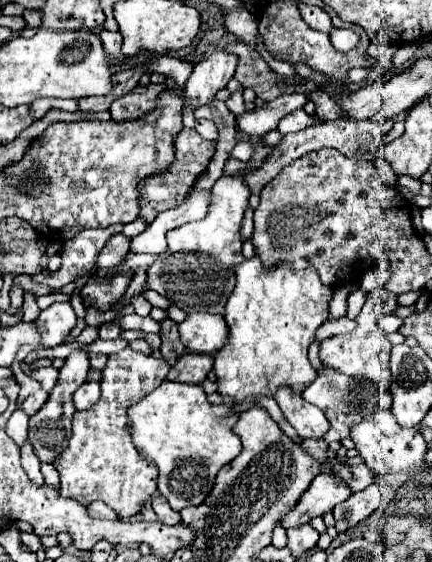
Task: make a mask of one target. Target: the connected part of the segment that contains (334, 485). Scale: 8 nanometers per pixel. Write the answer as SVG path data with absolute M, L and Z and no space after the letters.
M319 473L309 485L309 489L303 493L303 497L299 499L297 507L283 517L281 525L293 527L297 523L299 525L307 523L311 517L331 511L335 505L345 501L351 493L353 491L349 489L347 483L337 481L331 473Z

